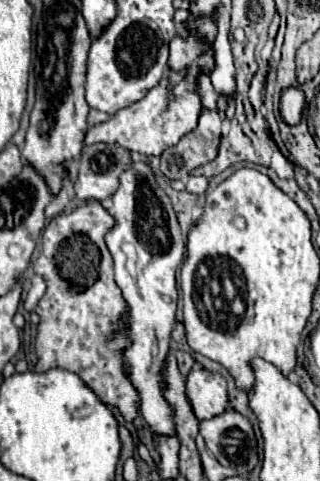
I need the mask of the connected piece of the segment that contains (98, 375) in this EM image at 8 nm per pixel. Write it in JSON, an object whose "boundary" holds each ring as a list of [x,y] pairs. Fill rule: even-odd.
{"boundary":[[[87,201],[71,213],[57,215],[43,229],[43,249],[33,269],[39,271],[41,259],[51,259],[49,265],[55,275],[43,273],[47,291],[35,307],[35,313],[41,317],[35,341],[39,359],[35,371],[43,373],[55,367],[73,371],[105,405],[117,407],[125,421],[133,421],[139,395],[123,373],[121,349],[129,343],[117,333],[117,327],[121,327],[119,317],[127,311],[127,303],[113,281],[113,259],[103,239],[113,225],[113,217],[99,201]]]}

